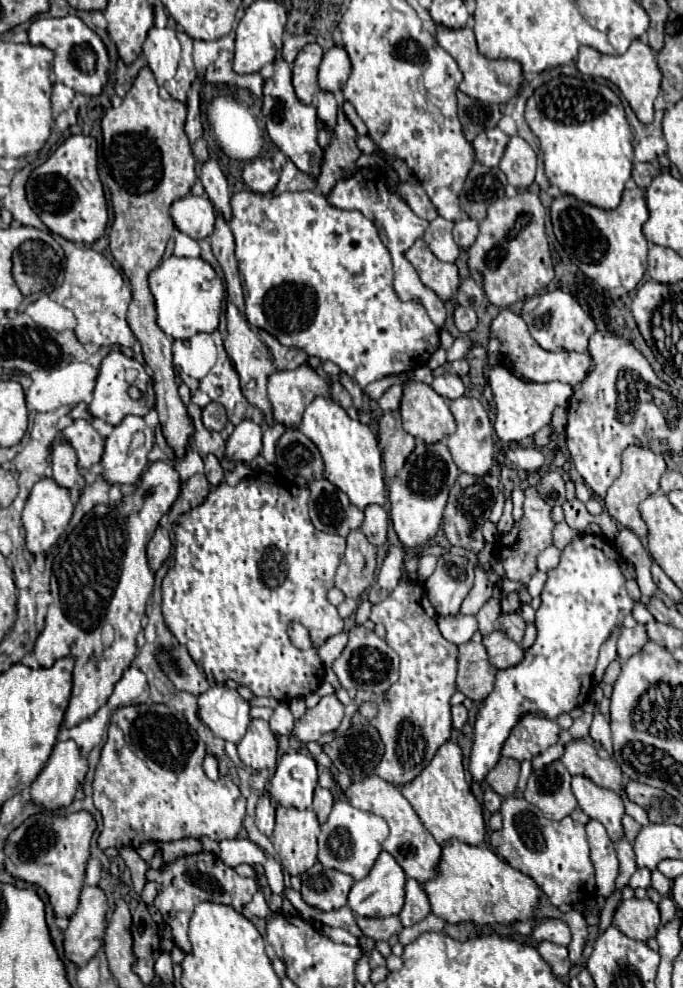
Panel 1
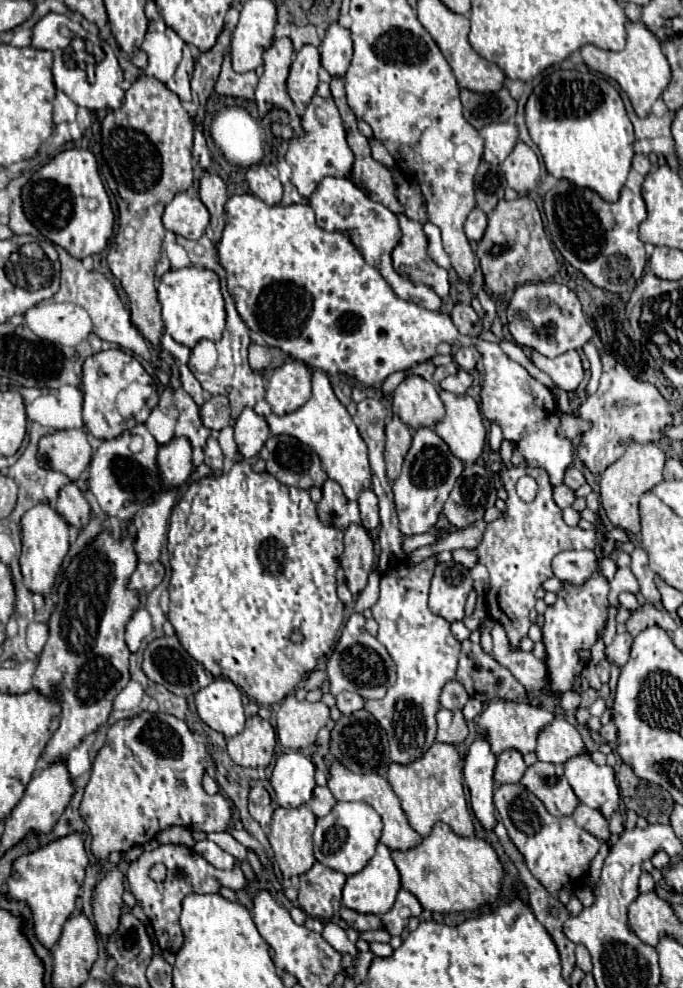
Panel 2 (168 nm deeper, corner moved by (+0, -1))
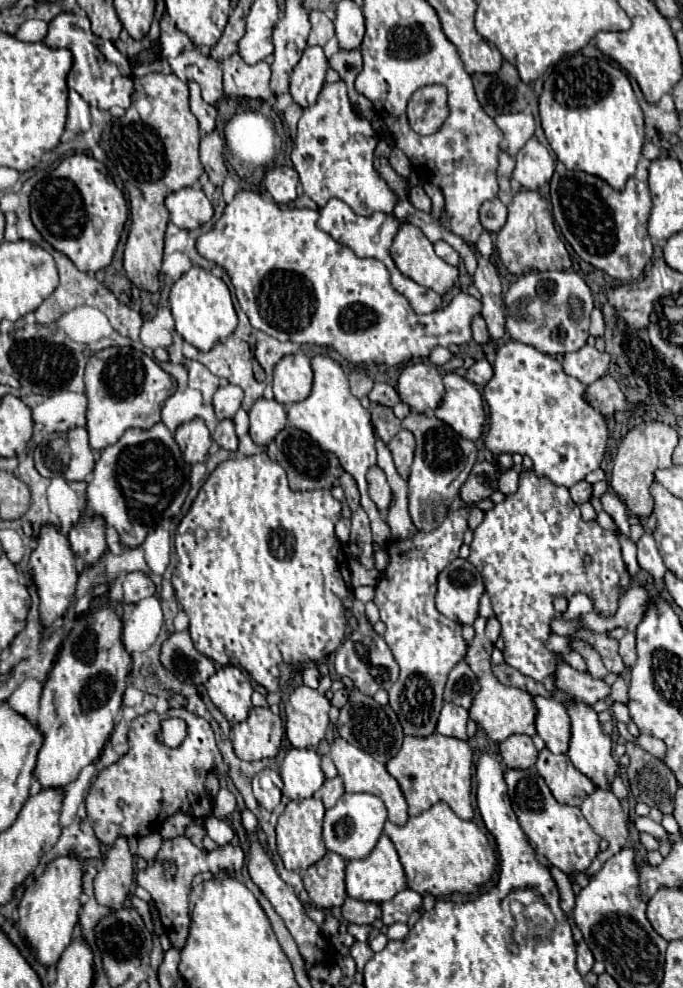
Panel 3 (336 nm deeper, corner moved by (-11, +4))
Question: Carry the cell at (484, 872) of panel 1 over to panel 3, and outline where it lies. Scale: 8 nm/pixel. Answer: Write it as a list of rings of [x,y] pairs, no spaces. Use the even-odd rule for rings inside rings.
[[[434,803],[428,811],[418,817],[408,817],[406,825],[386,821],[386,835],[396,845],[400,863],[406,871],[408,887],[418,895],[450,895],[450,893],[472,893],[484,885],[496,869],[496,853],[490,847],[486,835],[476,823],[464,821],[444,803]]]

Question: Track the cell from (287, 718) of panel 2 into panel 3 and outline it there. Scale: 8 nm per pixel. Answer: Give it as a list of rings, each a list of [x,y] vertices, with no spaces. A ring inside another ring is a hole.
[[[298,685],[292,689],[286,705],[286,737],[292,747],[306,749],[316,747],[330,723],[330,701],[316,689]]]

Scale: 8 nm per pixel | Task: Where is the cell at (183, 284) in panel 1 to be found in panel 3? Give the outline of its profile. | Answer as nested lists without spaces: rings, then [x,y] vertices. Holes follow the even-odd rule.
[[[192,267],[184,273],[170,291],[170,307],[176,319],[176,331],[182,339],[194,345],[198,351],[210,351],[216,343],[224,341],[238,325],[238,317],[232,305],[230,289],[212,273],[206,273],[200,267]]]

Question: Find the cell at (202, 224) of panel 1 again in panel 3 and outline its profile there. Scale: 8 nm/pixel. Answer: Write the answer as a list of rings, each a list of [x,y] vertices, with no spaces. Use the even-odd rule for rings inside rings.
[[[194,187],[170,193],[164,199],[164,205],[170,211],[170,221],[180,229],[198,229],[214,215],[210,199]]]

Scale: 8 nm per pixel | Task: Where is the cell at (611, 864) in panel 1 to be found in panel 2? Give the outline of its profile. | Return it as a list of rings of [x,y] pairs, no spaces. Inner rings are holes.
[[[577,944],[575,954],[577,954],[577,966],[583,972],[591,972],[591,956],[589,956],[589,950],[583,944]]]

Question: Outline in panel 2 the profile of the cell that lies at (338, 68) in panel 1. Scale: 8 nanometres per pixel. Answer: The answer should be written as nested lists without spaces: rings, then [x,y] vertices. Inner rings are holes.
[[[337,22],[327,28],[327,36],[319,46],[321,66],[333,78],[343,78],[351,66],[353,58],[353,42],[349,30],[341,28]]]

